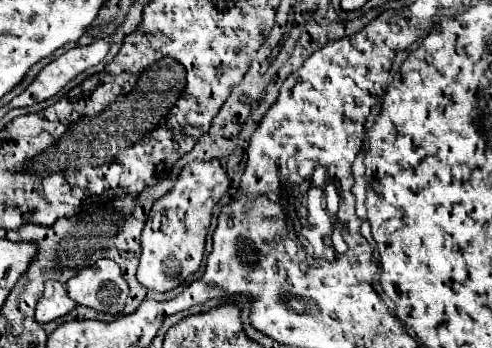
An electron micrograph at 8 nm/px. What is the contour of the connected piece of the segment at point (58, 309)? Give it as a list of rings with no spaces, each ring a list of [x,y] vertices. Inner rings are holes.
[[[46,282],[44,296],[36,304],[36,320],[40,324],[46,324],[66,316],[74,308],[76,308],[76,302],[68,296],[66,288],[60,282]]]

